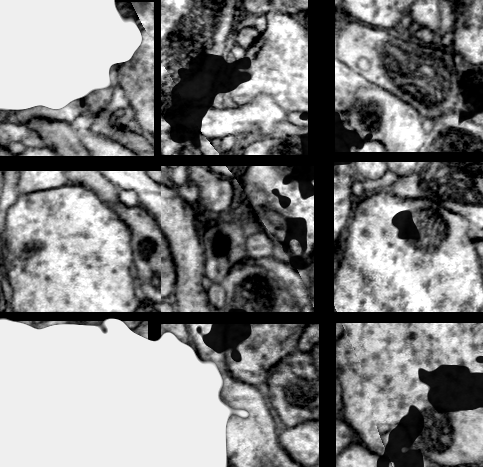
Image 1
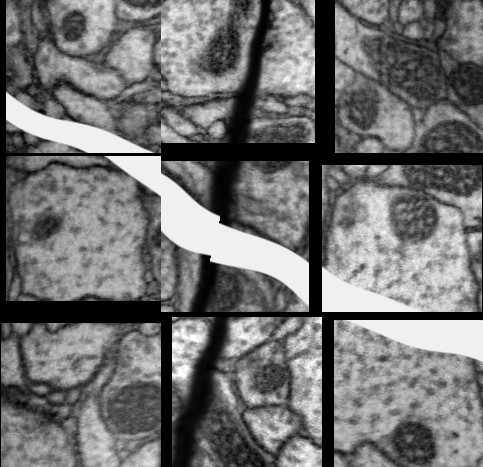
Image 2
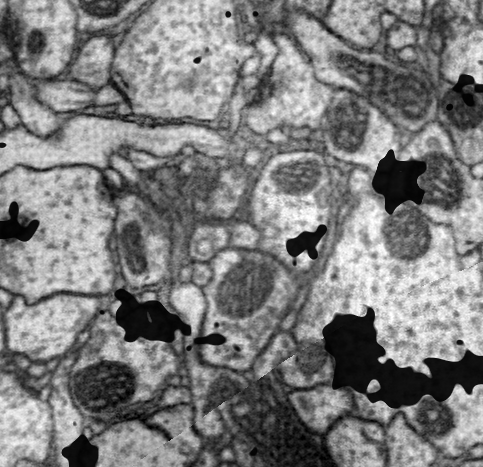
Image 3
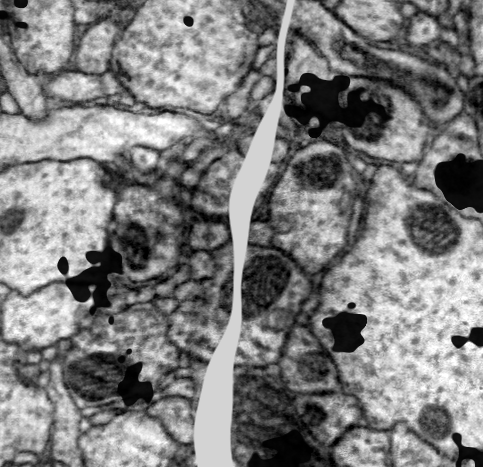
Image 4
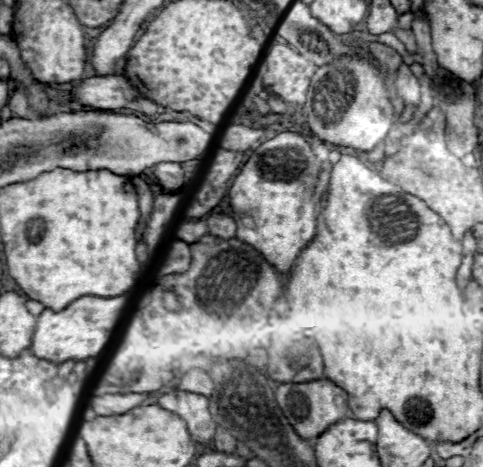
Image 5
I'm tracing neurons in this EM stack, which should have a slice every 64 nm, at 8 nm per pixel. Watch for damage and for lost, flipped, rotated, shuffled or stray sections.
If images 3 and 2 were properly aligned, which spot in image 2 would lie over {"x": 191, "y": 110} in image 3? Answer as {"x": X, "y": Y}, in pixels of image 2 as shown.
{"x": 227, "y": 85}

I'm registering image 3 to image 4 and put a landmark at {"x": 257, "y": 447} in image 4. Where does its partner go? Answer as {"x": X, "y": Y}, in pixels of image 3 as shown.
{"x": 250, "y": 438}

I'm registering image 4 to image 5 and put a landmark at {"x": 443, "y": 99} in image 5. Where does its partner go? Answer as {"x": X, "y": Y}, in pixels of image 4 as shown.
{"x": 481, "y": 107}

